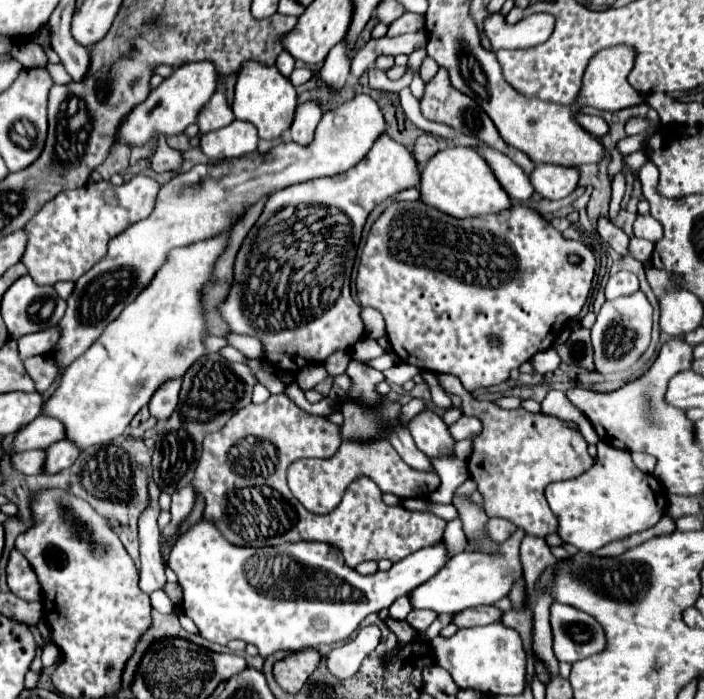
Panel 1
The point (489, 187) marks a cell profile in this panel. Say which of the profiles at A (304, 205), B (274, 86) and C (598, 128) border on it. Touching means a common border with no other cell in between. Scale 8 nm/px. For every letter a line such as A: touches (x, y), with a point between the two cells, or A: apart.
A: touches (420, 179)
B: apart
C: apart

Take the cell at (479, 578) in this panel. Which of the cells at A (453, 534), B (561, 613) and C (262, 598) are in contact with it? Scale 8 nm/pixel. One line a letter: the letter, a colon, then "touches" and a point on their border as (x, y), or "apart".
A: touches (459, 553)
B: apart
C: touches (429, 578)

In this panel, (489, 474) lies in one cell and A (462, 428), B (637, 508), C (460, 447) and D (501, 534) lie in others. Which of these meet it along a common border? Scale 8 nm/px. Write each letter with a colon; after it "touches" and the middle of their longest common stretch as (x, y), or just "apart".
A: touches (476, 420)
B: touches (558, 481)
C: touches (471, 449)
D: touches (505, 519)

